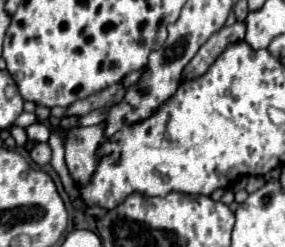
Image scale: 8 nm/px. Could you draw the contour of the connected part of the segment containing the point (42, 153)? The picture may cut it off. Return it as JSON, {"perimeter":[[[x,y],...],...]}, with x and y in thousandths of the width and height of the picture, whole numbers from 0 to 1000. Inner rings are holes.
{"perimeter":[[[119,579],[105,603],[105,636],[133,676],[154,676],[161,660],[175,660],[182,636],[182,603],[168,579]]]}

